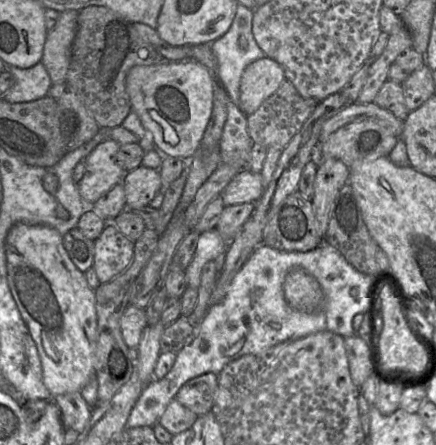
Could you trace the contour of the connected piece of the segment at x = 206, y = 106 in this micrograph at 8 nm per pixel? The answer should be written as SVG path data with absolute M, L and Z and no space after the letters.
M194 60L133 66L126 77L131 108L153 140L156 150L183 160L198 153L212 115L215 82L210 71Z

